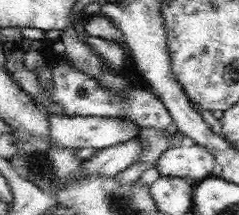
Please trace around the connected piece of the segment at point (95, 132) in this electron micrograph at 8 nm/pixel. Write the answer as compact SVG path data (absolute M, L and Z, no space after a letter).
M53 116L51 139L66 147L101 150L136 139L143 130L126 118L99 116Z

